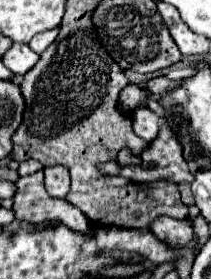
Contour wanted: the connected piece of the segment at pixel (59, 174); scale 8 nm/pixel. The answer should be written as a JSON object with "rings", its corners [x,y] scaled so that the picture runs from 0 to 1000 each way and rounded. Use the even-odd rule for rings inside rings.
{"rings":[[[218,599],[209,627],[218,627],[218,685],[246,706],[313,713],[322,685],[332,685],[332,627],[322,627],[322,613],[303,599]]]}

